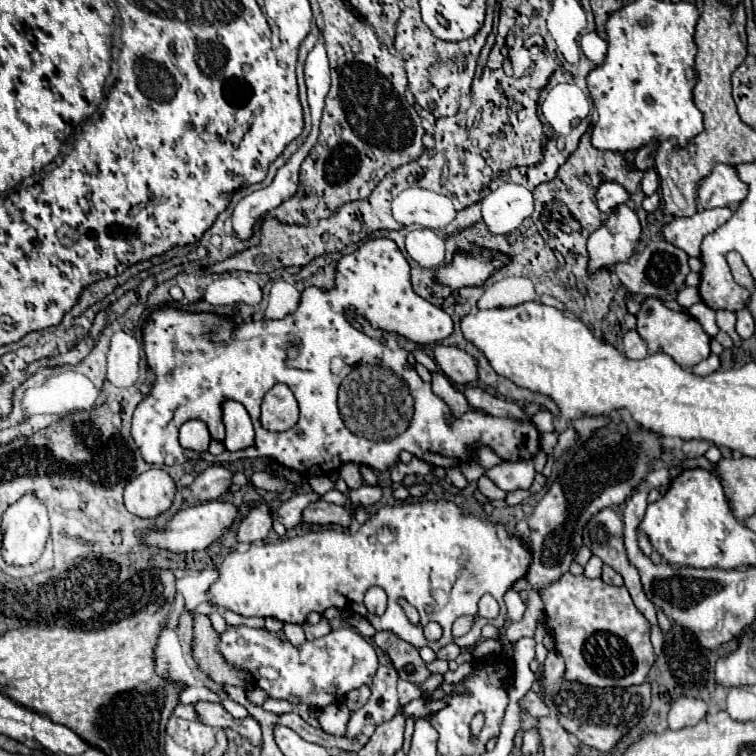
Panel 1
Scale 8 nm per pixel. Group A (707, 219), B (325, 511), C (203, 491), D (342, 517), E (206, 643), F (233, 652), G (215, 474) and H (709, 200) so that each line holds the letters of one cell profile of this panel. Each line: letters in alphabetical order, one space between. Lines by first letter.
A
B D
C G
E
F
H

